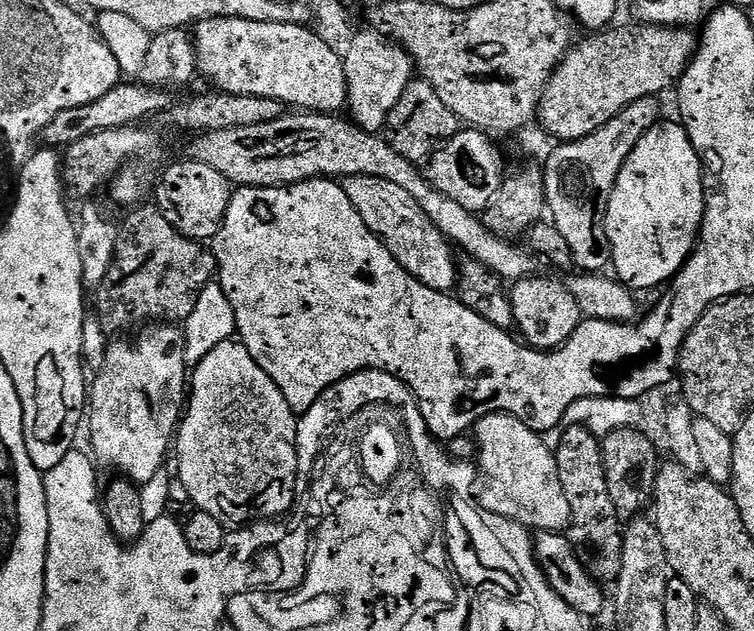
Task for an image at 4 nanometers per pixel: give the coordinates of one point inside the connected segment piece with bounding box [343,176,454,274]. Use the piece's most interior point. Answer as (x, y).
(406, 230)

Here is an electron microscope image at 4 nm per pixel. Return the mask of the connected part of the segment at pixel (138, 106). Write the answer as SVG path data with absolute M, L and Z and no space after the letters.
M121 82L110 94L98 98L98 102L90 102L86 106L78 106L74 110L64 110L53 116L42 129L42 137L49 149L64 150L68 145L78 142L90 134L98 131L114 130L115 128L139 125L144 119L155 118L161 112L171 108L174 100L163 88L149 88L147 84L139 82Z

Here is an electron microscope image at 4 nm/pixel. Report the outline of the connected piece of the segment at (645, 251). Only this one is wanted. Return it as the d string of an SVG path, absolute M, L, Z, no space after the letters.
M658 122L652 127L638 142L630 158L626 158L608 203L606 234L612 251L611 267L616 268L615 275L620 283L632 290L638 290L641 285L656 288L659 284L667 285L673 281L692 255L704 221L704 165L701 164L700 156L694 150L683 123L664 123Z

